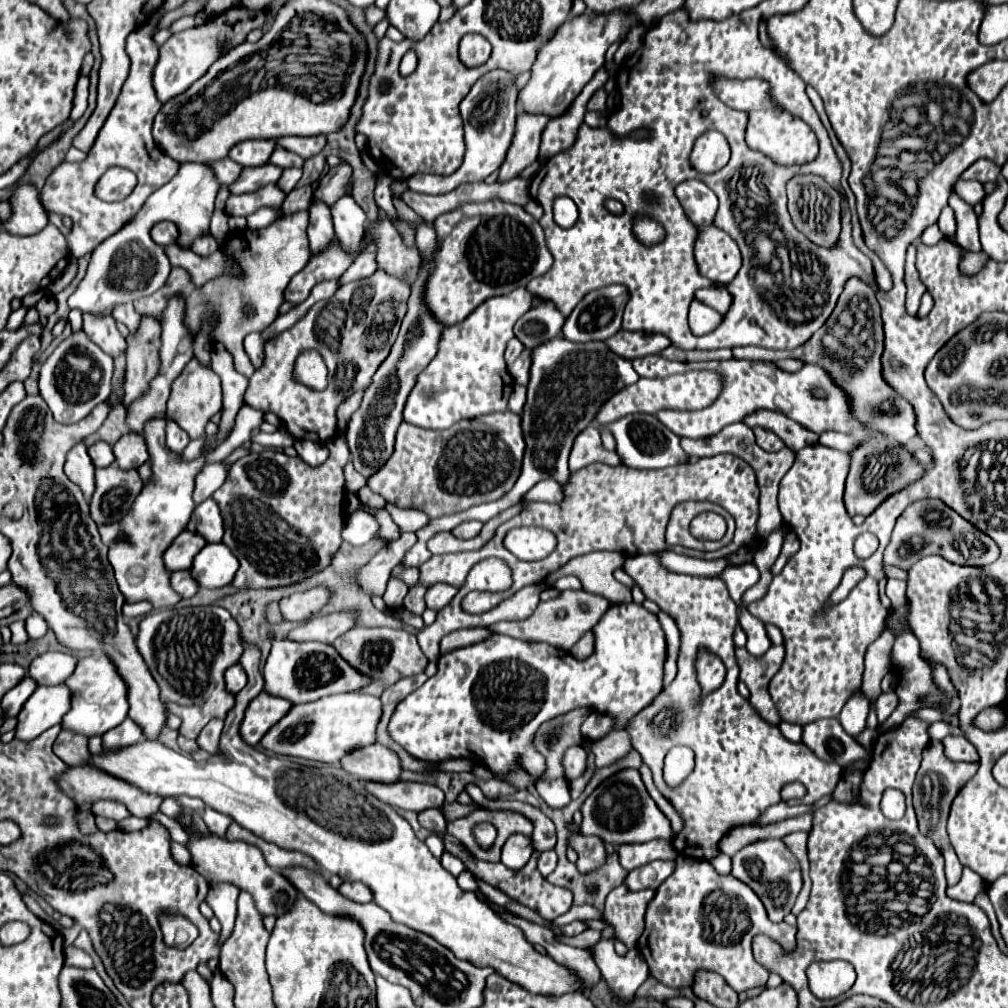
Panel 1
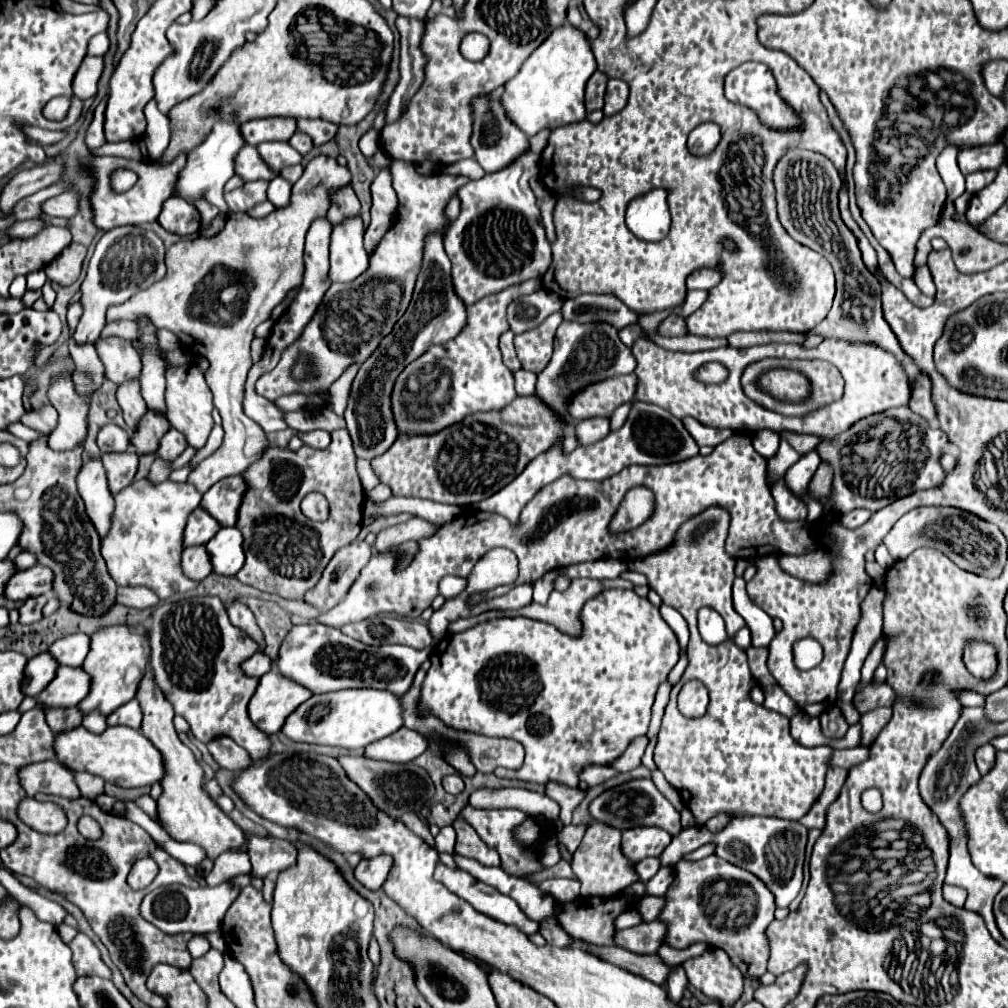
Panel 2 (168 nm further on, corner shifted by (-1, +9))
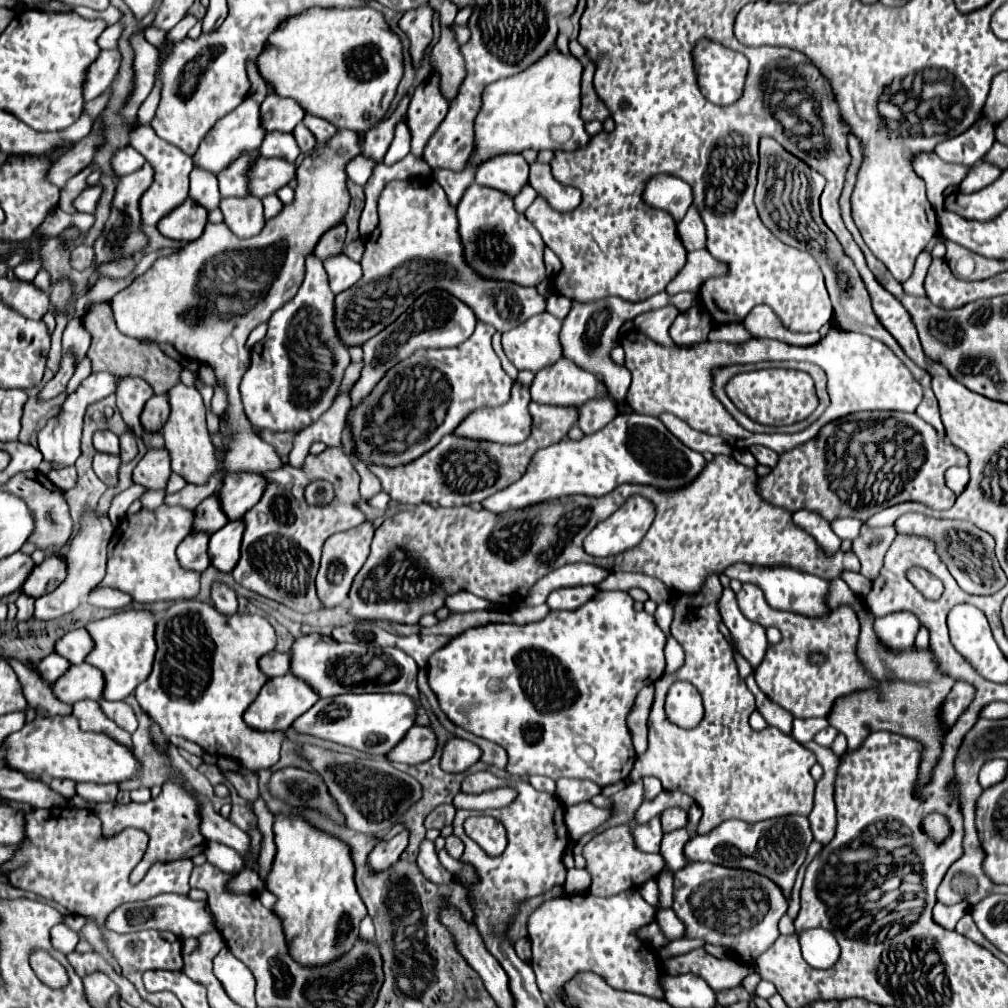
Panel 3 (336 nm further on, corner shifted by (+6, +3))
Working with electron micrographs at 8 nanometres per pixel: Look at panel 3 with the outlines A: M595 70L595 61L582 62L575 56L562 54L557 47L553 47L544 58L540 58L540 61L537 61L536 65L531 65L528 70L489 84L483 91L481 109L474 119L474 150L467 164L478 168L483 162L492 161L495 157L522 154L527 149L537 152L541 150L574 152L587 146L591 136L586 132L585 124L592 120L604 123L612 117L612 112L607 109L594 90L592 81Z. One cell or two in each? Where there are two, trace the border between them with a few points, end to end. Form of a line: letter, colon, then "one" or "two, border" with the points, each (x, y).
A: two, border (584, 62), (579, 87), (581, 103), (579, 112), (580, 117), (586, 122)

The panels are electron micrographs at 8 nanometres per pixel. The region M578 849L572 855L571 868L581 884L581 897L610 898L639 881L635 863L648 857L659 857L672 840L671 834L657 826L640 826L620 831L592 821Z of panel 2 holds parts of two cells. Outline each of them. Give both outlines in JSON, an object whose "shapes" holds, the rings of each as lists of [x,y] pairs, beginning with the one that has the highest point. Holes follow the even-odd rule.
{"shapes":[[[[592,821],[584,833],[578,849],[572,855],[571,868],[581,884],[581,897],[610,898],[639,881],[635,863],[621,851],[622,831]]],[[[640,826],[629,828],[622,831],[621,851],[629,861],[638,863],[644,861],[648,857],[659,857],[672,840],[671,834],[666,830],[661,830],[657,826]]]]}

